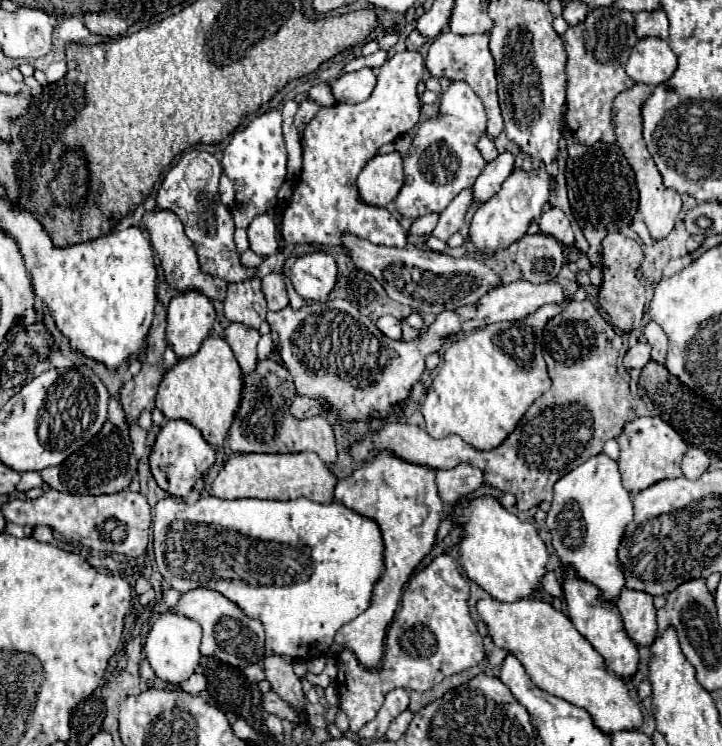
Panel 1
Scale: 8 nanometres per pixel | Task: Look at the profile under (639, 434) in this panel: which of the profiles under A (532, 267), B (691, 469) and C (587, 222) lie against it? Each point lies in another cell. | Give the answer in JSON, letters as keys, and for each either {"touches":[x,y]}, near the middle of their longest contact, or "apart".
{"A":"apart","B":{"touches":[681,460]},"C":"apart"}

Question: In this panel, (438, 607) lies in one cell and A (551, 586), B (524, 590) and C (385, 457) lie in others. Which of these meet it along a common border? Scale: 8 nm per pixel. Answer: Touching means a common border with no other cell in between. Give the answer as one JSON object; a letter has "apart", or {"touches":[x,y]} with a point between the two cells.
{"A":"apart","B":{"touches":[462,571]},"C":{"touches":[385,634]}}

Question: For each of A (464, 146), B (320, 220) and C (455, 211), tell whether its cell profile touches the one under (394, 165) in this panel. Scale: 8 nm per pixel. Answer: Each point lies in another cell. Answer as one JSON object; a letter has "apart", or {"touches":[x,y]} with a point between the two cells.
{"A":{"touches":[403,180]},"B":{"touches":[358,189]},"C":"apart"}

